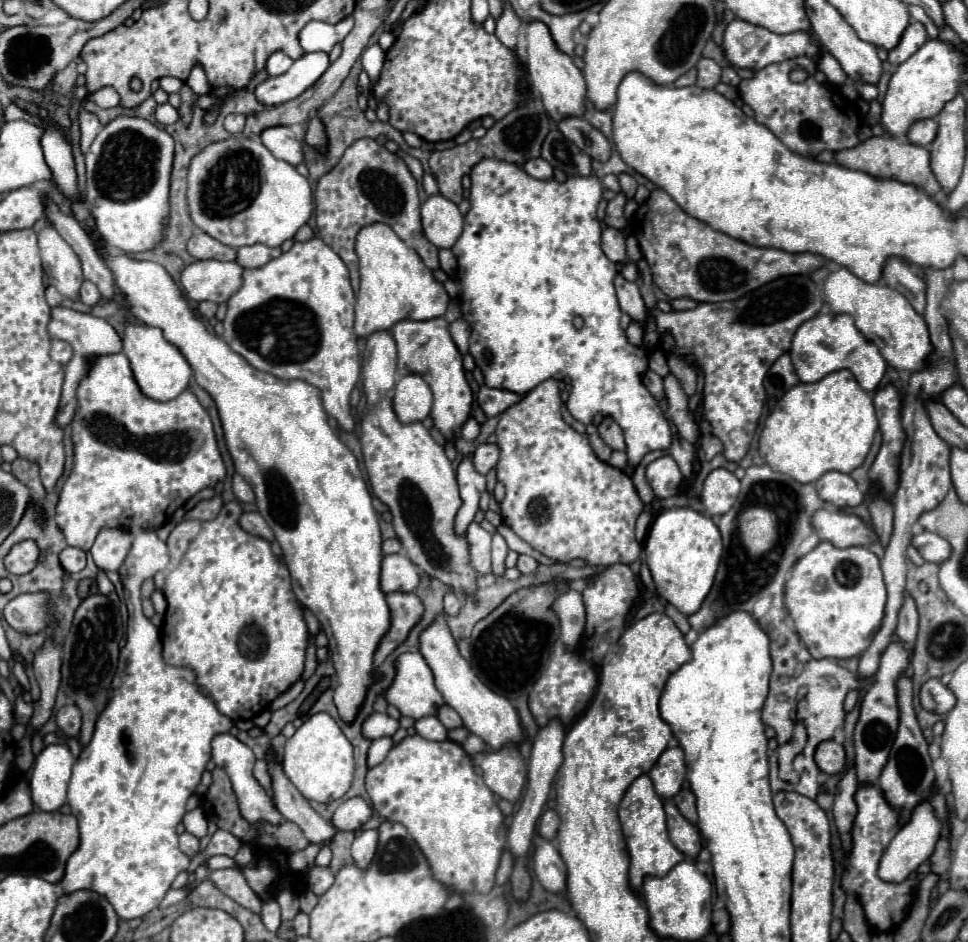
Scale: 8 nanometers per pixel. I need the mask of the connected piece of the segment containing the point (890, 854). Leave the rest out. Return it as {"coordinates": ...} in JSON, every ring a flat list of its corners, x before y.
{"coordinates":[[922,802,920,806,914,808,912,812,912,818,910,822,906,822,900,832,892,838,892,842,886,846,882,858,880,858,880,866,878,866,878,876,884,880,884,882,892,882,892,884,900,884,904,882,912,872,916,872,916,868,926,862,934,850,934,844,940,836,940,828,942,828,942,822,934,816,930,804]]}

